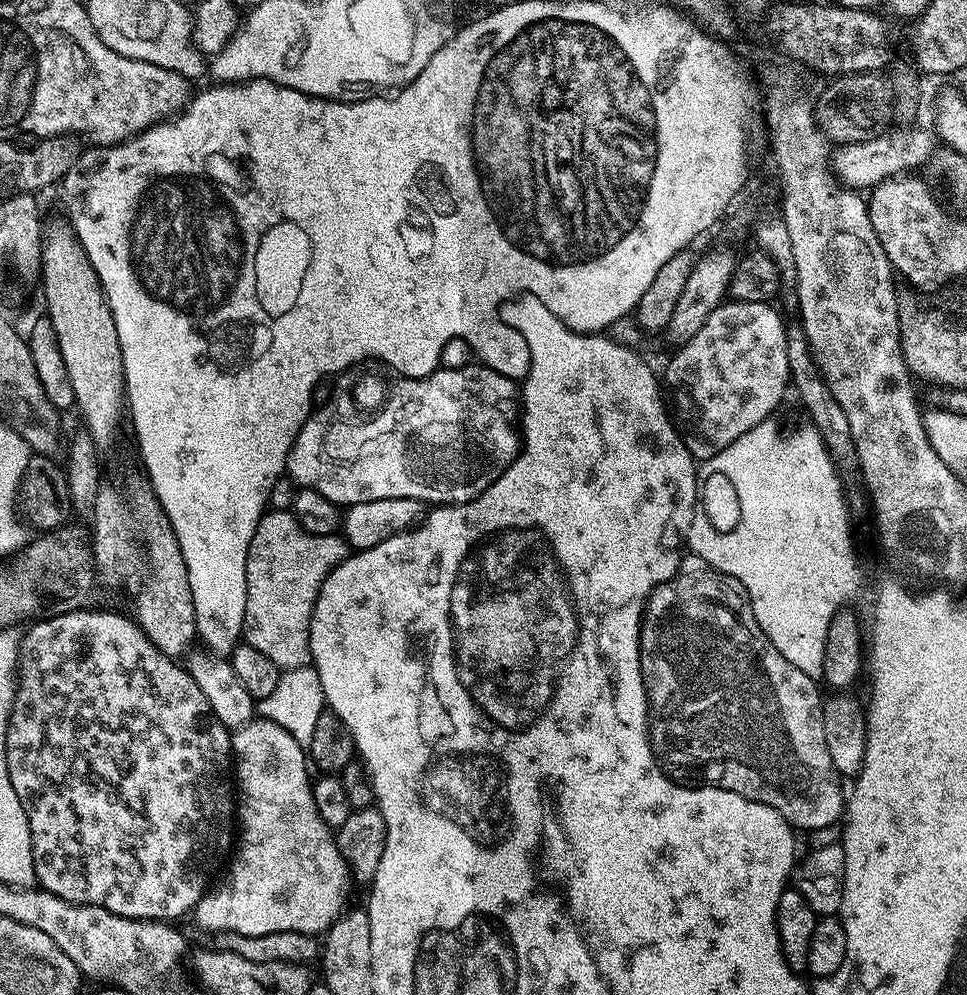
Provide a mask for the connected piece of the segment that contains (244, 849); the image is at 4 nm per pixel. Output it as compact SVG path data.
M253 718L232 732L232 756L234 780L238 785L236 861L228 877L196 903L194 917L208 934L237 932L257 936L274 934L278 930L294 930L311 936L327 933L330 925L349 907L348 895L354 885L354 873L340 850L333 829L314 804L313 781L310 776L308 780L310 760L305 745L278 726L278 722Z

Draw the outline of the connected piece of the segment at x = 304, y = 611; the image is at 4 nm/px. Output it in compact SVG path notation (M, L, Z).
M265 511L246 554L246 614L243 643L262 650L281 670L302 668L310 660L310 618L322 582L350 554L343 535L310 533L291 511Z

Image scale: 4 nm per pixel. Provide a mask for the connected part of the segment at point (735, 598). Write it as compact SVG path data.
M685 555L681 559L679 572L669 578L665 584L656 585L644 606L644 618L640 622L640 673L644 679L644 690L648 695L652 751L665 765L673 764L674 767L680 768L674 773L677 781L688 781L696 786L704 785L710 788L730 790L734 794L742 794L742 798L762 802L778 810L778 814L782 814L782 818L786 818L796 830L828 828L835 820L837 823L843 817L846 792L845 789L844 792L840 789L841 777L837 773L834 762L830 760L830 750L826 750L826 733L822 726L824 706L822 695L820 696L819 690L816 689L817 681L802 674L802 670L786 662L786 658L782 658L782 654L774 650L762 626L758 626L758 618L754 618L752 603L746 594L746 586L742 586L738 578L725 572L719 572L701 556Z

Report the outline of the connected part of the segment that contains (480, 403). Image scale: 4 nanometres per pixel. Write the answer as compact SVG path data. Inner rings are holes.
M469 362L459 366L441 366L423 380L414 380L414 386L418 390L418 432L412 436L416 440L410 440L410 446L396 448L392 454L380 452L364 456L367 444L356 448L356 444L348 440L348 444L336 447L336 464L340 464L336 480L316 480L316 432L321 432L324 424L316 424L316 420L309 416L288 455L287 475L292 475L296 486L318 490L318 494L337 506L351 506L382 498L414 498L423 500L428 506L451 506L465 504L481 496L520 455L522 436L518 431L518 417L522 412L522 396L517 381L479 362ZM352 460L380 460L380 468L372 468L372 476L368 476L372 484L356 484L356 480L352 480L352 468L344 468L344 464L352 464Z

